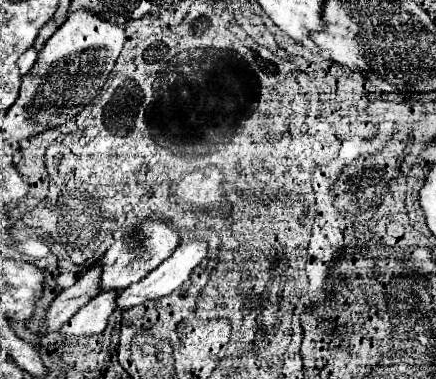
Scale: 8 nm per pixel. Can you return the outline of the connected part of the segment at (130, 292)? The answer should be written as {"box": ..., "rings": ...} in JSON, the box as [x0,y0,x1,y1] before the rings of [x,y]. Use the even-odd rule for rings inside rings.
{"box":[117,239,207,311],"rings":[[[199,239],[183,241],[173,251],[173,255],[167,261],[163,261],[157,269],[153,269],[143,281],[123,289],[117,295],[117,309],[125,311],[147,299],[169,295],[191,275],[193,267],[197,267],[203,261],[205,253],[207,253],[205,241]]]}

